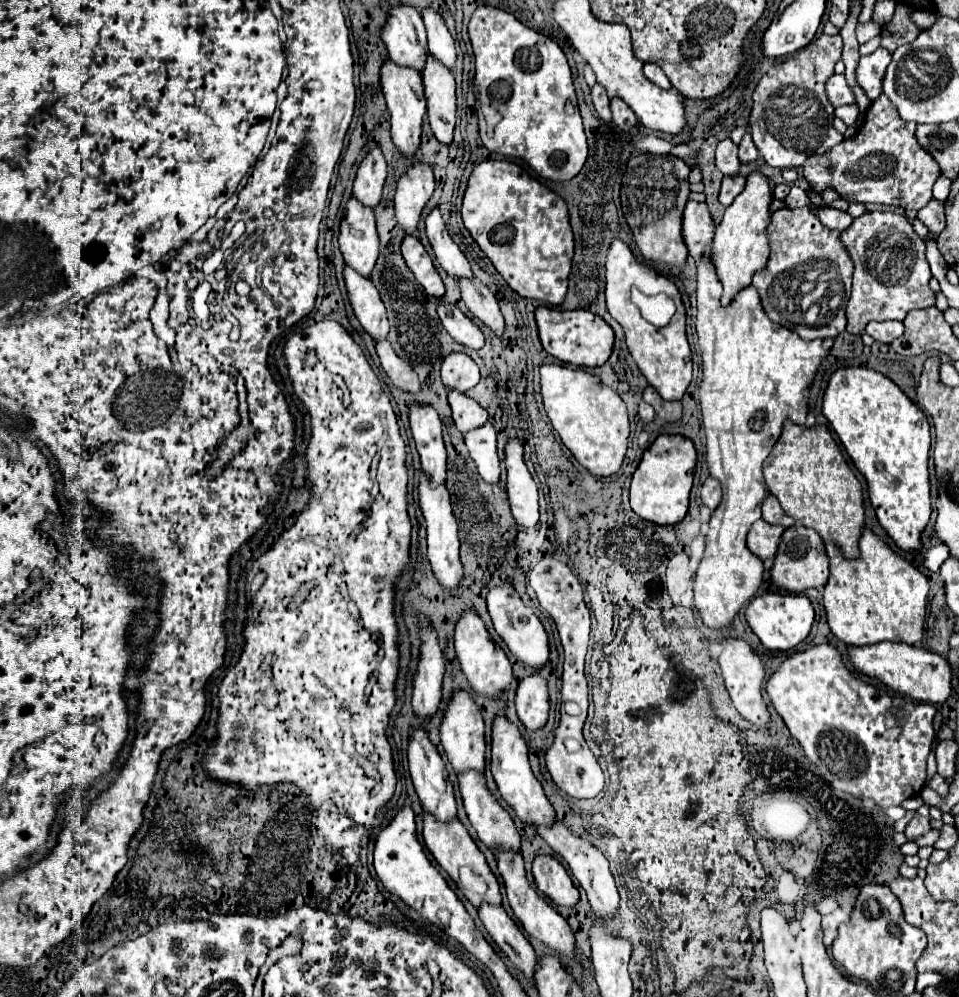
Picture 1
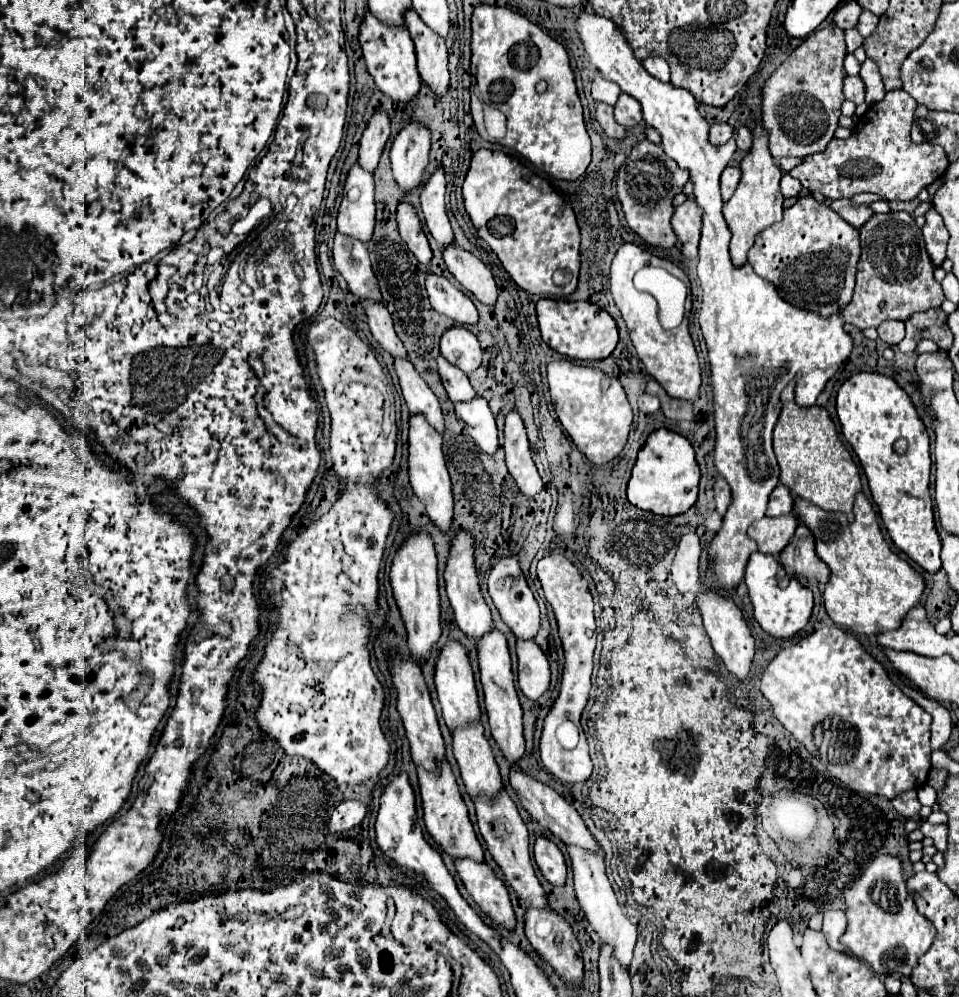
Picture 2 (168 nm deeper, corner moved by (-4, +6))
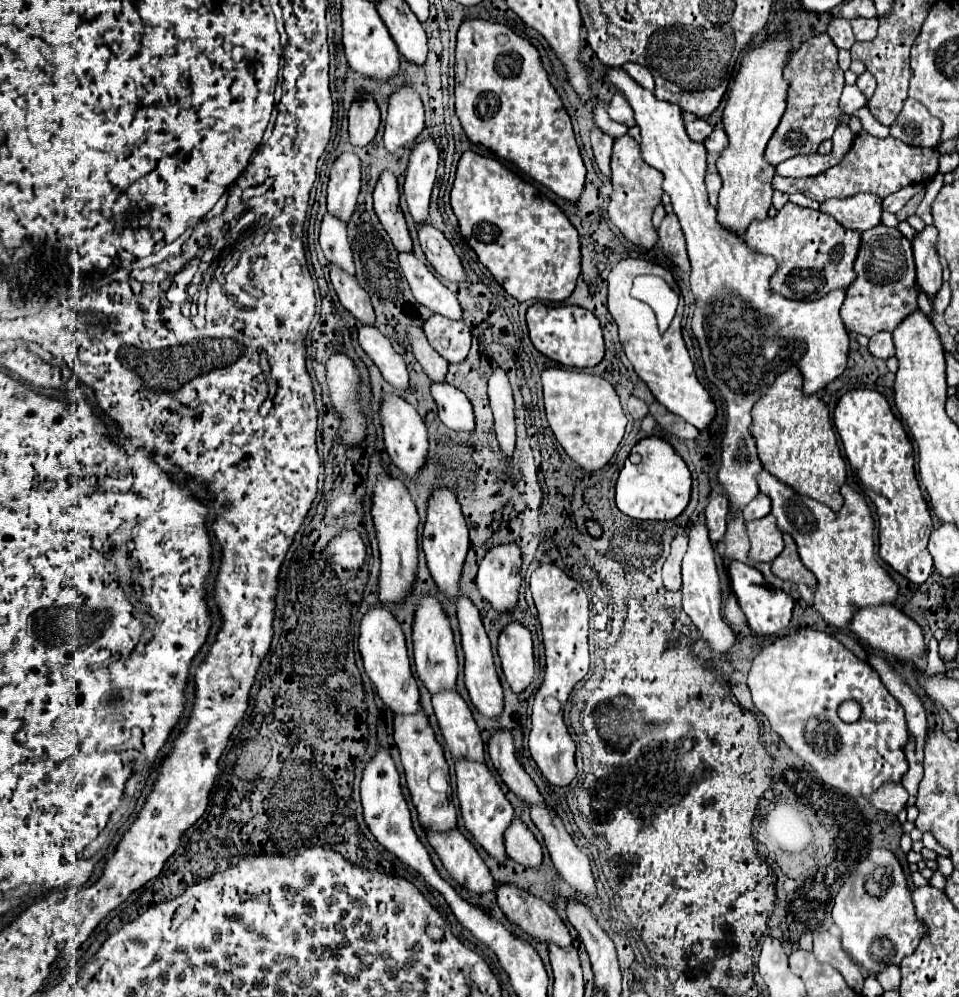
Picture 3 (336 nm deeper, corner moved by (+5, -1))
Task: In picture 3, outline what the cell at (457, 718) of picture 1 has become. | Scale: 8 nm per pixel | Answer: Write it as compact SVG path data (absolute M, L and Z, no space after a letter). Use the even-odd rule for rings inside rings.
M423 593L423 599L419 601L419 609L415 615L413 649L415 649L415 671L431 695L455 689L459 661L455 653L455 643L453 643L453 631L449 627L449 619L441 609L439 601L427 593Z

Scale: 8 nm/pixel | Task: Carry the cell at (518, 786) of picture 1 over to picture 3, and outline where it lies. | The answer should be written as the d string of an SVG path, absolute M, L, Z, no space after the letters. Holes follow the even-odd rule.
M465 595L457 601L457 619L459 619L459 629L461 629L461 647L465 653L465 685L467 685L471 703L477 707L481 715L489 719L499 719L505 703L503 703L503 687L499 683L495 663L493 663L491 641L487 637L487 631L483 627L477 607Z

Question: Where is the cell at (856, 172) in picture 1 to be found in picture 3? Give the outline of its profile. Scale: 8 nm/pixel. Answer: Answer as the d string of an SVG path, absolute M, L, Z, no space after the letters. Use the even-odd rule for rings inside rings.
M865 129L857 133L851 149L843 155L841 163L815 175L815 177L803 177L803 179L791 179L791 177L781 177L775 175L773 179L773 189L783 191L783 193L803 193L819 203L831 199L831 197L851 197L857 193L873 193L881 199L885 199L891 193L897 193L899 189L907 185L917 185L917 183L927 183L931 181L937 171L939 171L939 157L941 153L937 149L927 149L927 147L911 147L901 143L895 137L873 137Z

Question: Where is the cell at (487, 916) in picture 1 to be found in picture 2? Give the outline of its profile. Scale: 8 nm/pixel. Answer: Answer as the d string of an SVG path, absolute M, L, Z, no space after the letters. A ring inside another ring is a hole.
M470 858L454 860L456 872L464 882L466 890L474 898L474 902L498 924L512 930L516 926L514 910L510 904L508 890L504 882L494 874L494 870L486 862L474 862Z

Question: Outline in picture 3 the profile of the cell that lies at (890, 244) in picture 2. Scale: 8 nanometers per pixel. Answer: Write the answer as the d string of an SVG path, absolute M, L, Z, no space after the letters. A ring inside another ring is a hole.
M877 225L861 233L861 247L855 259L857 279L847 289L847 297L841 307L841 319L847 331L871 337L879 331L895 331L895 327L917 311L917 281L911 241L901 235L897 227ZM909 255L909 259L907 259Z

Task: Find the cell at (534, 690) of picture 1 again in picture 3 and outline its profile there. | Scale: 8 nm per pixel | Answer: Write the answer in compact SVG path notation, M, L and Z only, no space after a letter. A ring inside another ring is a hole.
M517 621L509 623L499 635L497 653L501 657L501 667L513 693L523 693L535 677L533 641L529 629Z

